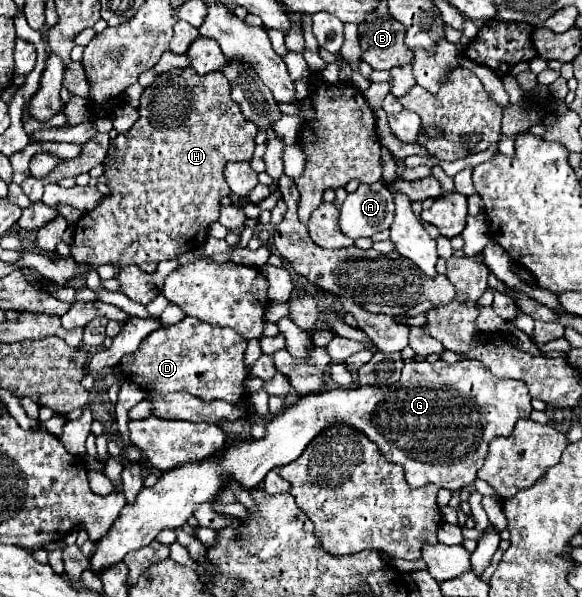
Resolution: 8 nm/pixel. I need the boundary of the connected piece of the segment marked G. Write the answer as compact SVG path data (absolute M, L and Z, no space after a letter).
M412 360L406 362L402 380L394 386L332 388L300 398L268 422L262 440L238 442L228 446L218 458L178 466L162 474L152 488L144 488L138 494L138 502L134 506L124 506L120 518L98 540L90 566L94 574L100 574L122 562L128 552L148 546L160 530L186 524L194 506L212 502L228 478L236 478L246 490L256 488L272 468L294 462L304 452L306 444L334 422L346 422L368 434L386 460L404 466L410 486L420 488L424 484L436 484L440 488L460 490L476 480L490 438L510 434L514 422L518 418L528 418L530 412L532 404L524 382L494 378L482 364L470 360L454 364L444 360Z

